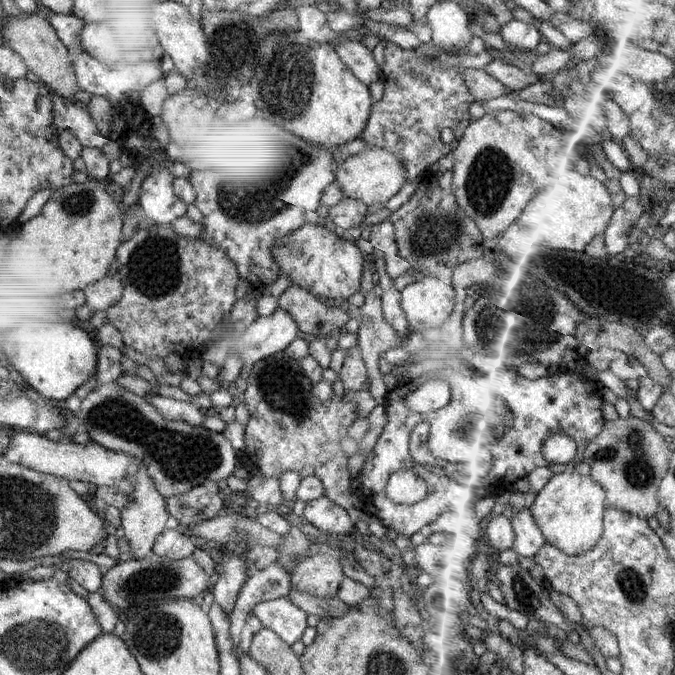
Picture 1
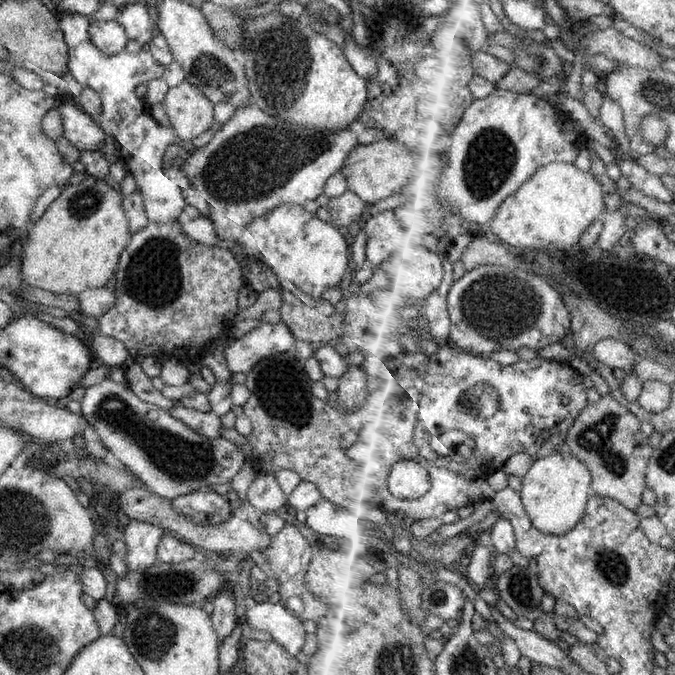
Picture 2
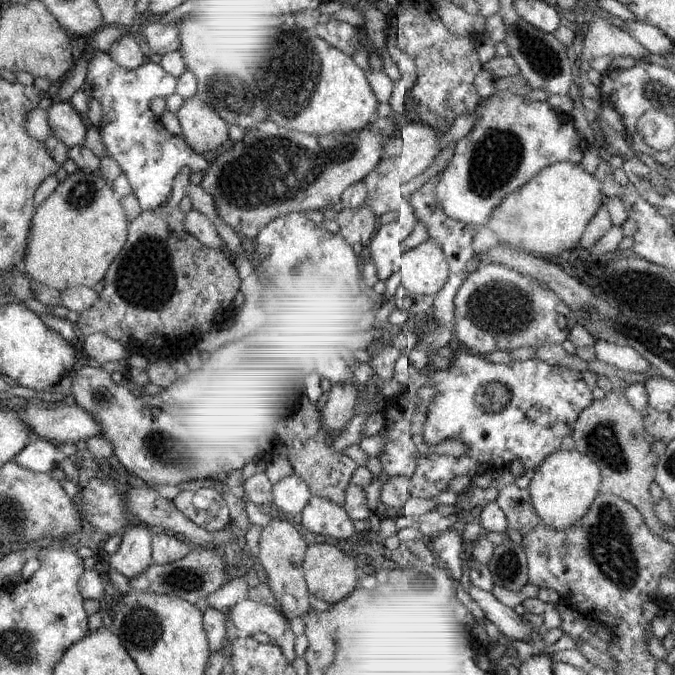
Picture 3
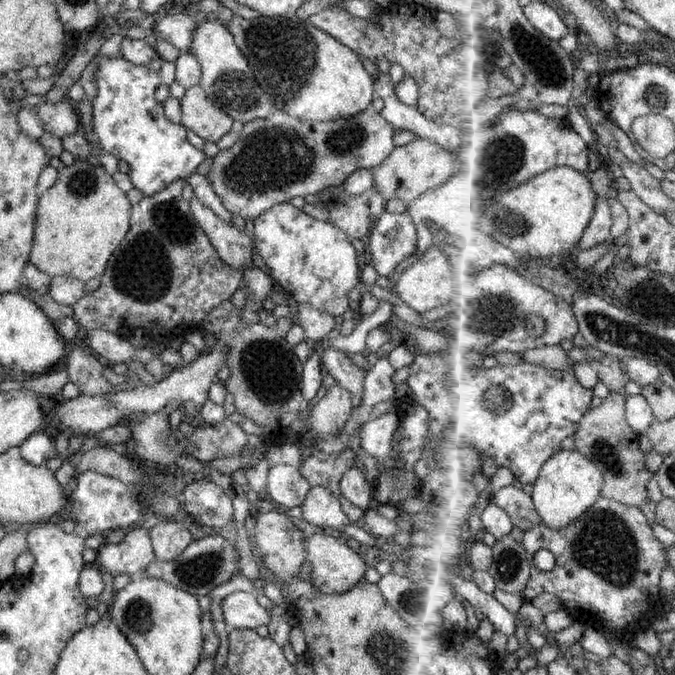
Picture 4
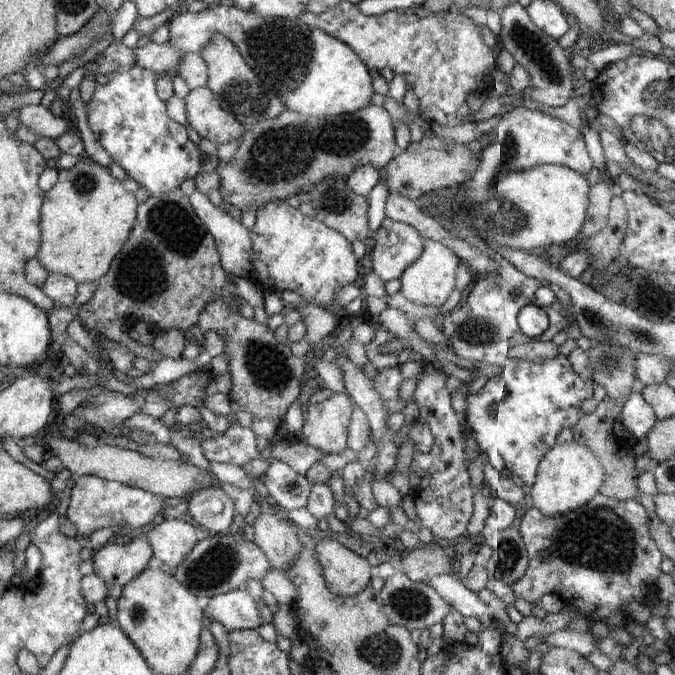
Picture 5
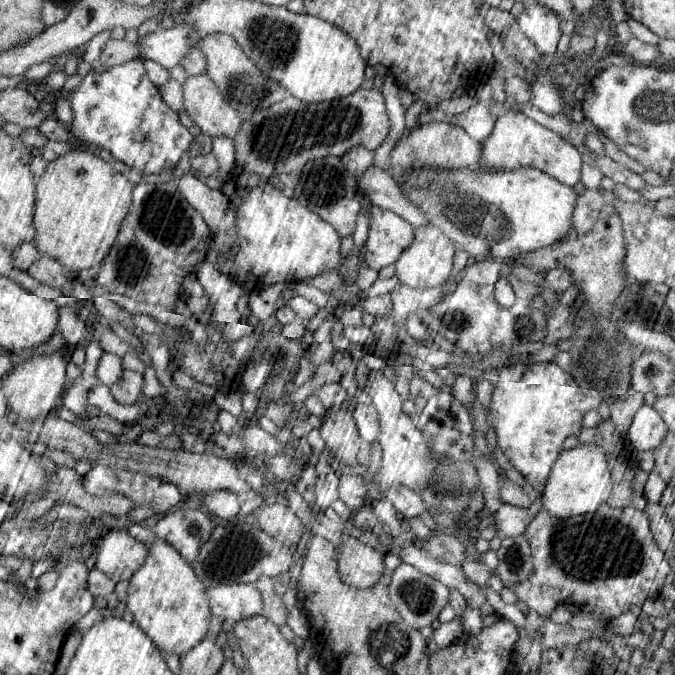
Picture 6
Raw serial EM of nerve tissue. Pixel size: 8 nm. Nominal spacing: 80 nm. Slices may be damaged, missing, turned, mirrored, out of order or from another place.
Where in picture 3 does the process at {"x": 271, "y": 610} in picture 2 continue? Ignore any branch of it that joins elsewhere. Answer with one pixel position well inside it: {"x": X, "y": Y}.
{"x": 249, "y": 617}

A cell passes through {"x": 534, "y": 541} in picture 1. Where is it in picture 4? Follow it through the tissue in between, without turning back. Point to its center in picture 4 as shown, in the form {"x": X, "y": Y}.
{"x": 519, "y": 505}

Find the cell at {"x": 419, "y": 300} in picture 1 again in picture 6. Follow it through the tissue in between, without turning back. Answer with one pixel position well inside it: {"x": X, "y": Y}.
{"x": 429, "y": 260}

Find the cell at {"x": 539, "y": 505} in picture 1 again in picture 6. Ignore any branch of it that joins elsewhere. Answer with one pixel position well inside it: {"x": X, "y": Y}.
{"x": 581, "y": 481}

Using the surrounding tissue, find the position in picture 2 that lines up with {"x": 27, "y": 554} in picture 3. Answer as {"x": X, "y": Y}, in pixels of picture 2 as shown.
{"x": 34, "y": 556}

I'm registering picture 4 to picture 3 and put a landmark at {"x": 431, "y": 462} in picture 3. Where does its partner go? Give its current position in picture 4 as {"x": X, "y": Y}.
{"x": 432, "y": 481}

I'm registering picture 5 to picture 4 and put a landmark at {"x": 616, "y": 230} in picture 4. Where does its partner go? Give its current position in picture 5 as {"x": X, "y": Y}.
{"x": 615, "y": 227}

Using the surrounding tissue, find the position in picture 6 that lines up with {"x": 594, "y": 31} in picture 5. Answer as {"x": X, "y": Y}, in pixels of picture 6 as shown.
{"x": 585, "y": 39}

